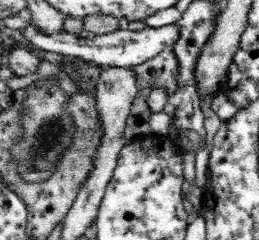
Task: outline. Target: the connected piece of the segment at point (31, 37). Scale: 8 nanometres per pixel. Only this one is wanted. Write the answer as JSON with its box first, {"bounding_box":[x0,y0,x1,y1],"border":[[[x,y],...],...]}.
{"bounding_box":[21,24,178,68],"border":[[[168,24],[161,27],[145,27],[143,31],[117,30],[105,35],[95,35],[93,38],[81,38],[70,33],[61,33],[61,35],[43,35],[39,33],[35,26],[29,25],[21,29],[21,37],[29,41],[31,45],[41,51],[51,51],[60,53],[73,58],[80,58],[84,61],[94,63],[101,68],[130,68],[134,65],[147,61],[150,57],[157,55],[160,51],[170,49],[178,36],[178,29],[174,25]]]}

